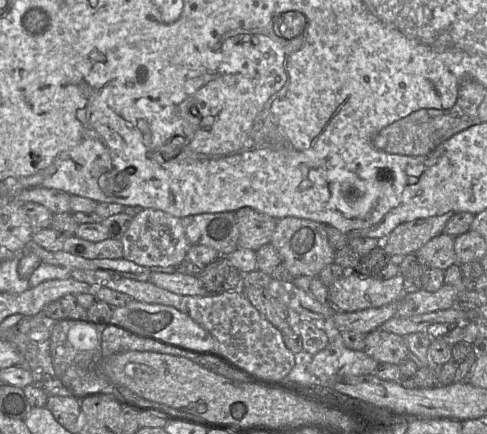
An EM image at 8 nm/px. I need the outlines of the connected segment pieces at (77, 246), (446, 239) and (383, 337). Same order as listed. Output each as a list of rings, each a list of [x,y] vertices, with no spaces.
[[[70,236],[64,243],[63,251],[85,259],[121,259],[123,243],[122,239],[107,238],[100,242],[90,242]]]
[[[443,233],[431,239],[416,253],[429,268],[445,271],[456,263],[454,241],[455,237]]]
[[[377,329],[366,335],[364,352],[378,363],[400,366],[409,356],[409,347],[403,336]]]

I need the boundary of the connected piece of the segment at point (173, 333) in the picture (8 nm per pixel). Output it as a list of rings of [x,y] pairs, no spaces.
[[[133,299],[125,306],[114,308],[110,324],[139,336],[153,338],[162,343],[194,352],[210,352],[219,348],[218,341],[207,330],[187,314],[172,306],[144,303]]]

